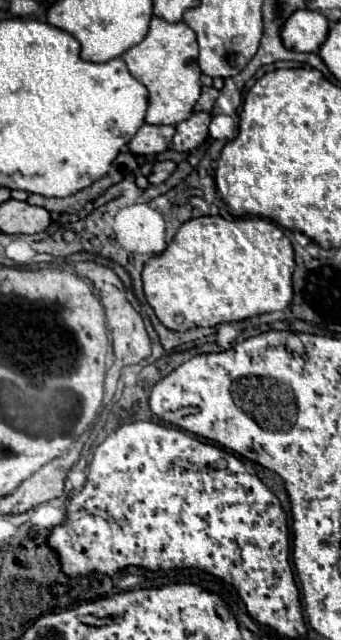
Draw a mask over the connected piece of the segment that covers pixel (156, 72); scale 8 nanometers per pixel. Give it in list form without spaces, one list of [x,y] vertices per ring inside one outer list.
[[[152,17],[150,31],[142,43],[130,47],[122,59],[128,71],[150,93],[144,121],[150,125],[178,125],[190,117],[194,103],[200,97],[200,69],[198,69],[196,33],[184,23],[168,23],[162,17]]]

